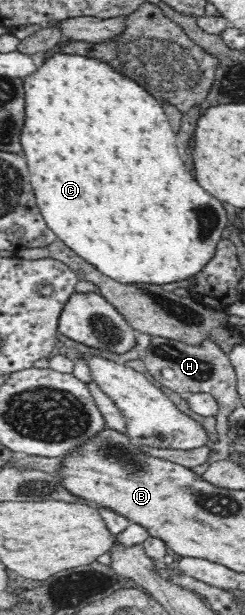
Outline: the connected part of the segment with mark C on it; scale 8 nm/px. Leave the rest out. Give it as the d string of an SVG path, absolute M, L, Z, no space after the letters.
M60 49L54 51L49 59L38 67L36 72L28 75L24 81L24 107L26 119L20 135L22 153L26 160L30 183L37 199L37 206L47 223L47 226L61 239L72 251L80 255L107 277L122 283L176 283L190 279L197 275L207 261L212 259L218 242L222 239L222 232L227 225L226 209L224 205L206 193L194 175L188 171L186 163L182 161L178 147L176 147L176 133L168 123L168 117L162 110L162 103L149 91L146 91L138 82L124 76L114 67L98 58L85 57L84 55L70 55L62 53Z

